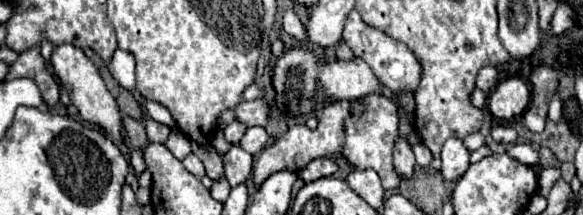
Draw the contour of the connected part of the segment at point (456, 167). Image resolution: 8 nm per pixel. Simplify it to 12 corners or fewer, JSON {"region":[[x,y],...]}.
{"region":[[458,138],[442,148],[442,176],[460,180],[470,166],[470,150]]}

